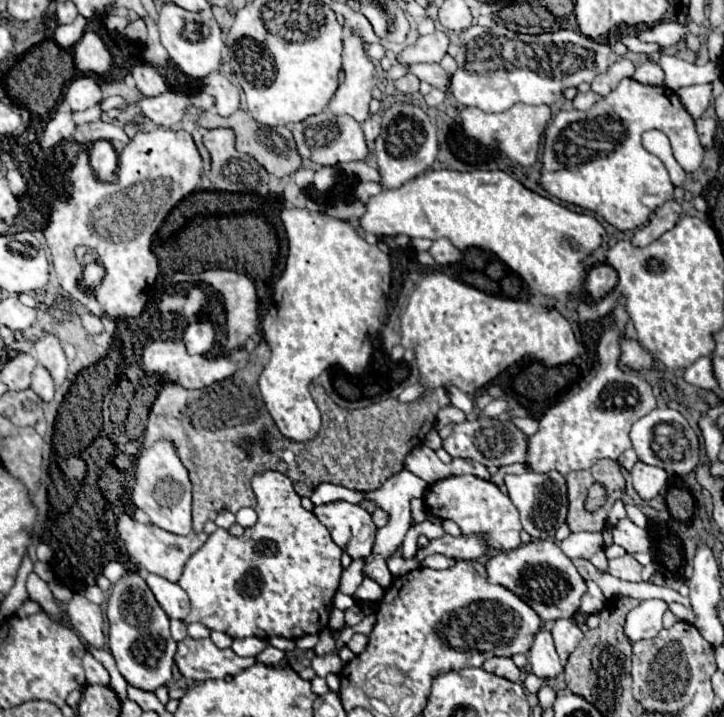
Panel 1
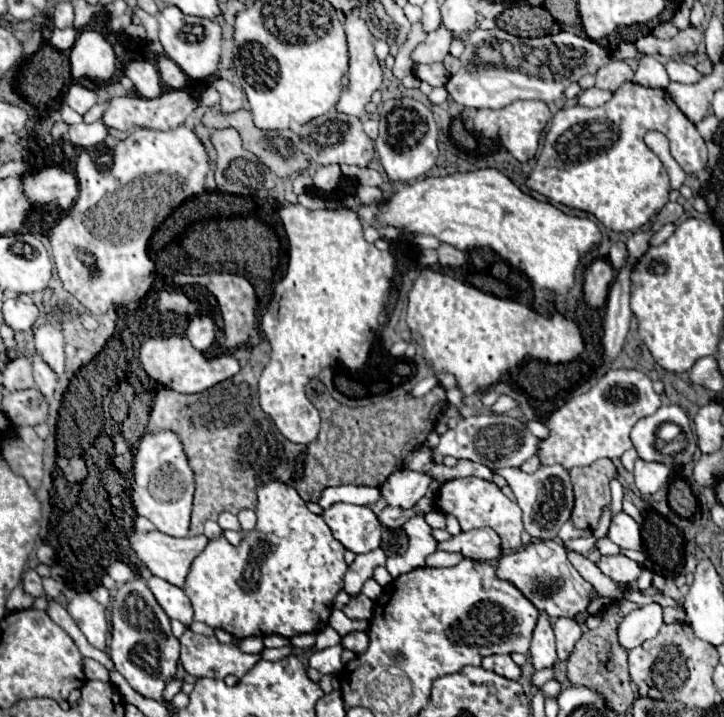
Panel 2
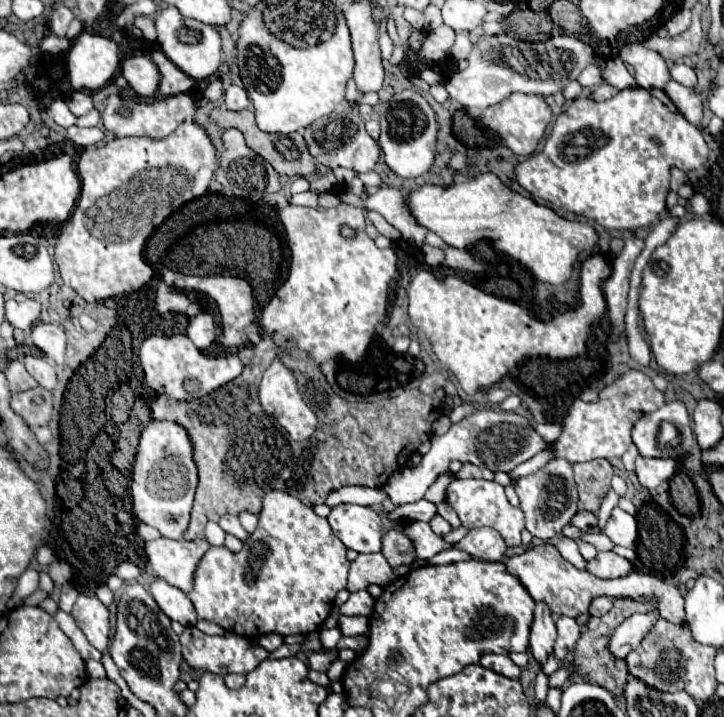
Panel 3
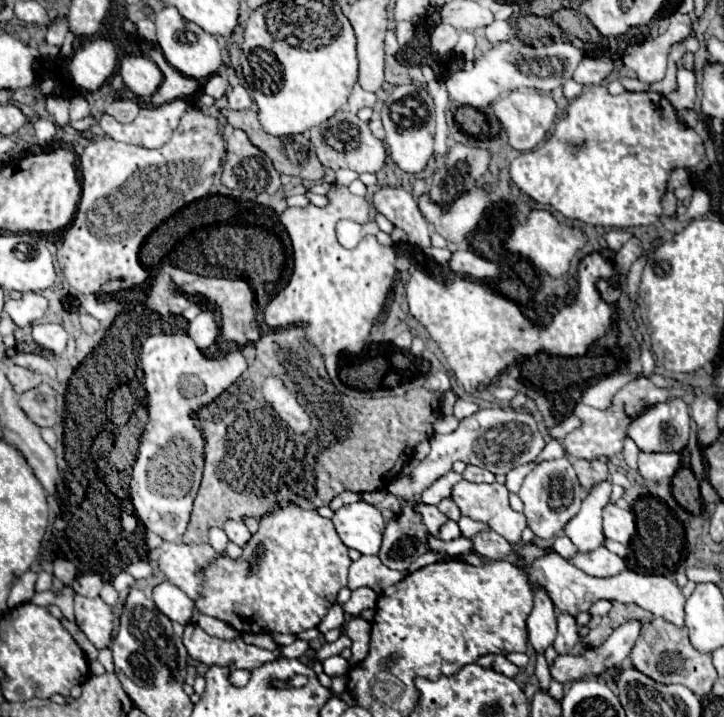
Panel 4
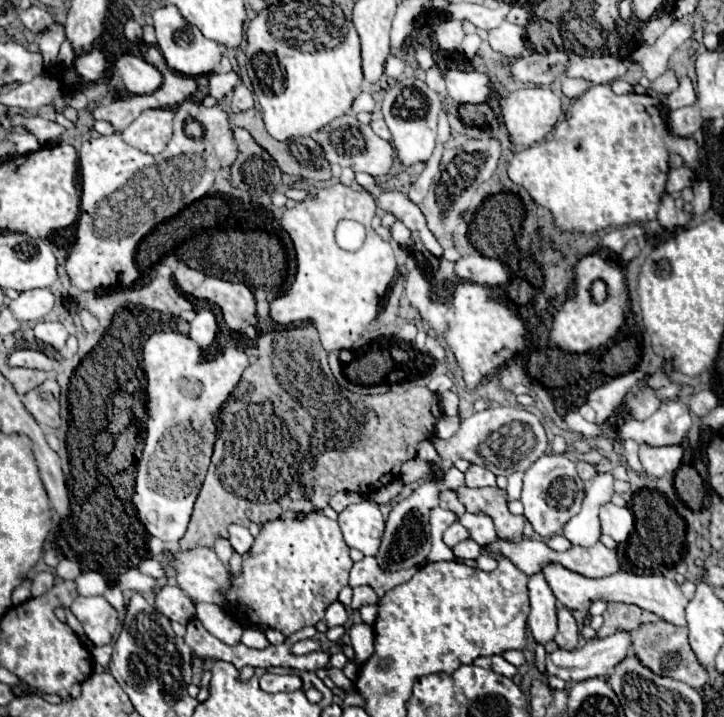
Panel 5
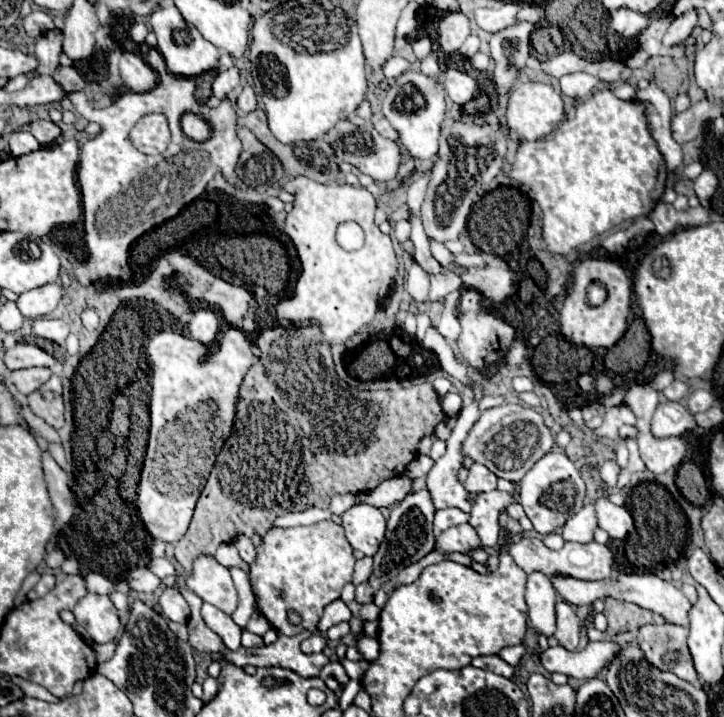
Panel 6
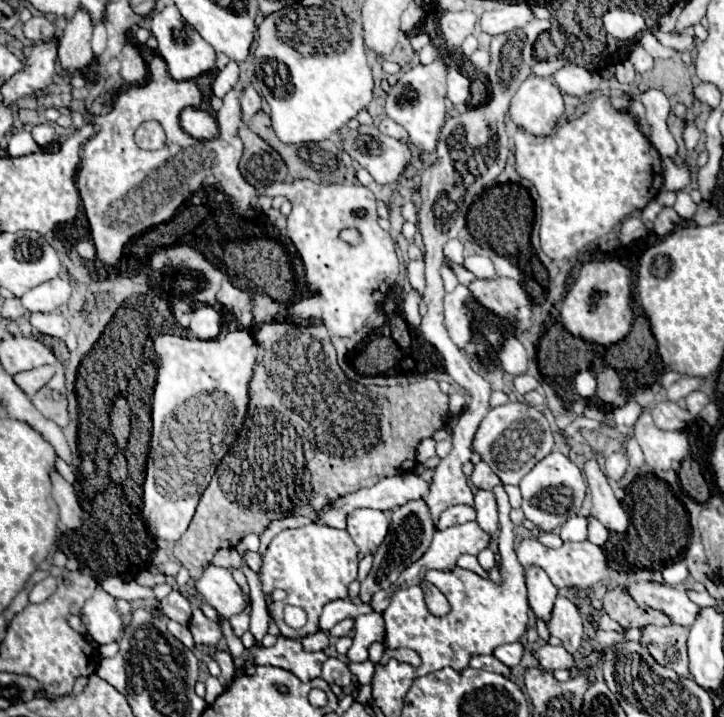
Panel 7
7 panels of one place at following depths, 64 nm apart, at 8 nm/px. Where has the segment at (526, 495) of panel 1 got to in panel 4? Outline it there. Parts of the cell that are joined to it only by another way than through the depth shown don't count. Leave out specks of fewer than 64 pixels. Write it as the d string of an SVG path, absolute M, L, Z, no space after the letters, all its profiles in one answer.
M562 456L558 460L538 462L536 468L524 478L524 484L518 496L524 502L524 516L528 520L530 530L538 538L548 540L548 538L554 538L558 532L562 532L566 522L578 514L584 498L584 490L576 478L572 462L566 456Z

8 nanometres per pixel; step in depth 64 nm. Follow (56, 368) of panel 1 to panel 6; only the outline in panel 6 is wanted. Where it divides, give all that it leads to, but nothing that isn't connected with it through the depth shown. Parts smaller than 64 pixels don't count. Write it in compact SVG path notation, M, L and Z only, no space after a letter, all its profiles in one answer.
M36 318L36 320L32 320L32 332L36 336L62 344L68 336L68 324L58 318Z

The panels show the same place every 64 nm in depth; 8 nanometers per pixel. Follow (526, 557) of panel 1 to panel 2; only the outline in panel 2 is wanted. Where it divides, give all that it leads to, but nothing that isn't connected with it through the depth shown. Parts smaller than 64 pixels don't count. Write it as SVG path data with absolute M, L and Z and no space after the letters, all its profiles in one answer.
M552 540L528 544L526 548L514 554L502 554L498 558L498 576L502 580L512 580L512 584L516 584L516 588L520 588L520 592L538 610L546 610L550 618L560 618L560 616L574 618L576 614L586 612L594 592L592 584L586 582L568 562L564 546Z

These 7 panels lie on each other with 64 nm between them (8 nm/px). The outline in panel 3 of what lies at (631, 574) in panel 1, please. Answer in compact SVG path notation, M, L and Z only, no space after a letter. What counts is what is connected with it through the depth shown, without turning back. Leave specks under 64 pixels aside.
M598 552L594 560L588 560L586 570L600 578L620 578L620 576L626 576L628 572L632 572L634 568L626 558L622 558L614 552Z

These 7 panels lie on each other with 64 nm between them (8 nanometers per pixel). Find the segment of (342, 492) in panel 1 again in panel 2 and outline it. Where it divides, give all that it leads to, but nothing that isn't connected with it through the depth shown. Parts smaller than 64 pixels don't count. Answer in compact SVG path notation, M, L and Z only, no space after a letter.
M334 486L326 488L318 504L322 508L330 508L332 504L338 502L348 502L348 504L360 504L360 506L370 506L382 498L378 488L370 486Z

